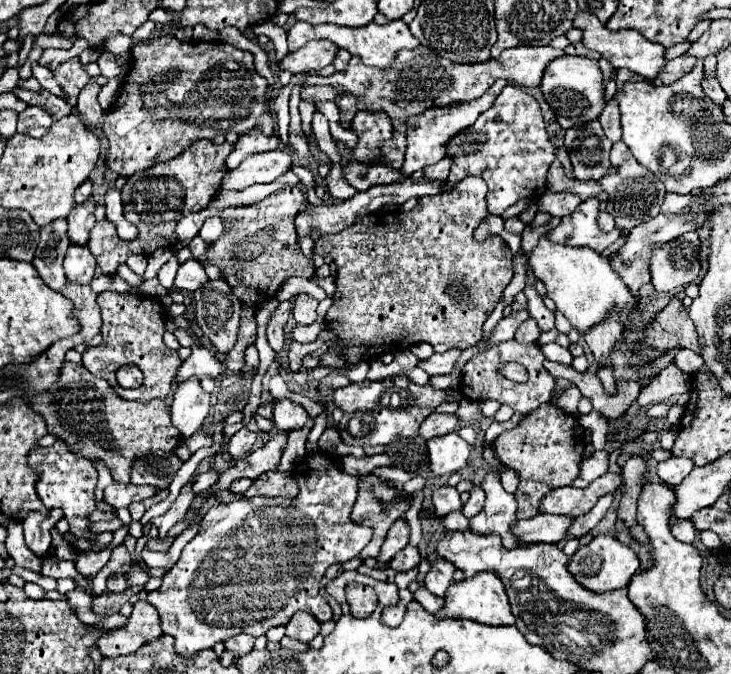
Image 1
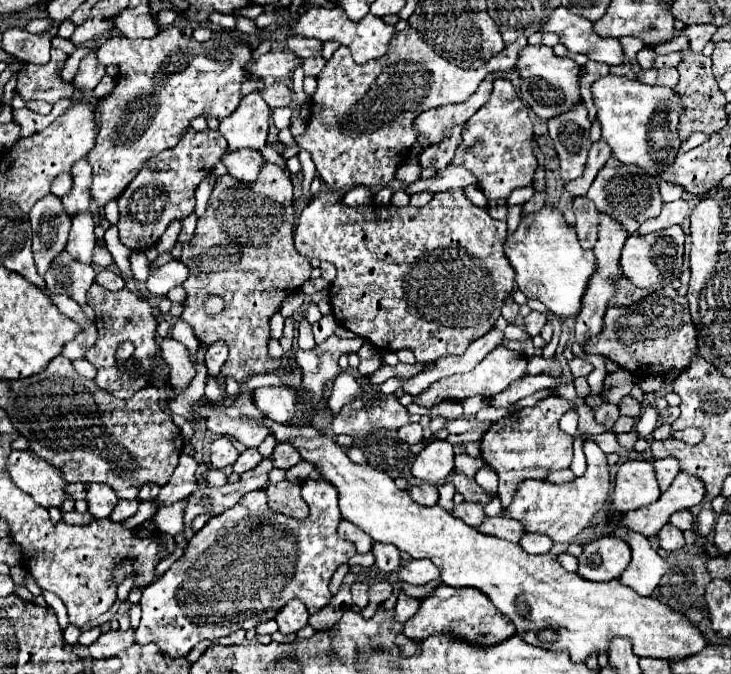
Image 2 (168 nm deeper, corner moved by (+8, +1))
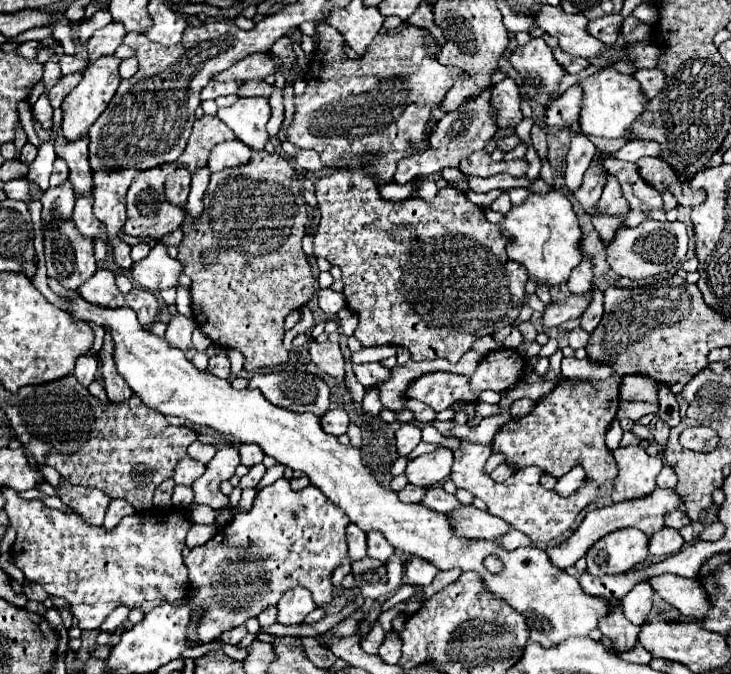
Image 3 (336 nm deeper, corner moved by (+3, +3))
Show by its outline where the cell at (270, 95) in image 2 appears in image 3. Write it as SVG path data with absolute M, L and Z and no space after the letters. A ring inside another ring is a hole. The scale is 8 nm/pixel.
M247 81L239 87L237 97L251 97L251 95L265 95L269 97L273 93L273 85L265 83L265 81Z

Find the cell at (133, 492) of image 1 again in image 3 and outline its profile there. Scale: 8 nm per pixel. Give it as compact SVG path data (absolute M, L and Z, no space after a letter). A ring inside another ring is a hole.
M61 479L59 487L55 487L57 497L71 507L73 513L77 513L87 525L103 525L103 517L109 505L109 497L105 497L105 493L97 491L97 489L85 489L85 487L77 487L71 485L69 481Z

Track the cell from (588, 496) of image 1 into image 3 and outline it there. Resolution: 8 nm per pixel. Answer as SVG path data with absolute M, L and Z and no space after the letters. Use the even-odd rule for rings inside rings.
M461 439L461 447L453 449L455 463L451 467L451 479L459 489L467 489L475 497L483 499L487 503L489 513L503 519L513 529L525 533L531 539L531 543L551 543L553 539L567 535L567 531L575 523L575 517L597 497L599 485L593 485L593 483L585 483L581 489L577 489L569 497L559 497L557 493L547 491L539 485L541 469L537 467L517 469L507 481L495 483L490 475L484 472L484 465L492 453L489 445L479 445L479 443Z

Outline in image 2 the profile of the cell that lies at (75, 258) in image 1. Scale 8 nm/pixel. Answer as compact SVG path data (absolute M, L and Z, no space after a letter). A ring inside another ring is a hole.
M80 213L72 219L72 229L70 229L70 237L66 243L66 251L72 255L72 259L90 265L94 247L96 247L94 219L90 213Z

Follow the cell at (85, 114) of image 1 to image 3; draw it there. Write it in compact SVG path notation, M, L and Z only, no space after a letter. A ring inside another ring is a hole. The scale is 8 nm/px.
M109 23L101 29L97 29L93 33L93 37L87 43L87 51L89 51L89 63L97 61L101 55L111 55L115 53L115 49L121 45L125 37L125 27L121 23Z

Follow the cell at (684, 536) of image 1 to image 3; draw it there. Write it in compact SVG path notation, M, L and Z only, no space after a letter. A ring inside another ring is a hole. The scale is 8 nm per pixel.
M663 527L661 531L657 531L651 539L649 539L649 553L653 557L669 557L681 551L683 547L683 537L679 535L677 529L669 529Z

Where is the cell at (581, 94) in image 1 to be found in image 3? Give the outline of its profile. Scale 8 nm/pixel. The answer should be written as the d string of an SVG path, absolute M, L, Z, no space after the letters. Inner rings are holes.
M541 37L531 39L527 45L519 45L511 53L509 63L521 75L523 93L541 105L547 103L551 93L555 93L565 75L563 67L553 59L551 49Z

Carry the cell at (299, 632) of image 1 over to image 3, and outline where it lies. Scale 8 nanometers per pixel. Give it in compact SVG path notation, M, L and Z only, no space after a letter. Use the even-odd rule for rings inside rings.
M305 587L287 589L277 603L277 617L281 625L299 625L317 605Z

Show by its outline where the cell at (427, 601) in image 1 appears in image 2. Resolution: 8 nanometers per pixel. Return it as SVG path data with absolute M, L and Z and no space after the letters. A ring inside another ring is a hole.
M400 593L398 595L398 603L396 603L396 617L400 619L400 621L408 621L410 617L414 617L416 615L416 611L420 609L420 599L416 599L416 597L410 597L410 595L406 595L406 593Z

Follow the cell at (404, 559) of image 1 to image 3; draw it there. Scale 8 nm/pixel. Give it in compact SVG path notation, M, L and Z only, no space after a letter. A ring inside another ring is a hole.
M367 533L367 555L387 561L389 555L393 555L395 549L389 545L389 541L385 541L383 533Z

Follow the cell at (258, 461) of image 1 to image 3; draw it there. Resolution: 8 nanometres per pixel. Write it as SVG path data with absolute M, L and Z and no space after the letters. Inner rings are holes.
M239 445L239 455L240 463L245 467L253 467L253 465L261 463L265 457L265 453L261 453L261 449L257 449L257 445Z

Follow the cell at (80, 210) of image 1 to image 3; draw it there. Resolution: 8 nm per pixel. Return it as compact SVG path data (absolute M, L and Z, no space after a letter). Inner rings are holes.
M61 127L55 139L55 153L69 167L69 181L73 183L75 195L91 193L93 189L93 173L89 169L89 153L87 153L89 137L81 137L81 141L65 141L61 137Z

